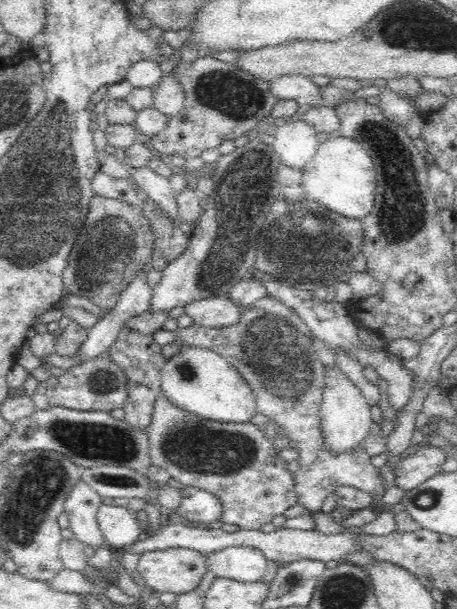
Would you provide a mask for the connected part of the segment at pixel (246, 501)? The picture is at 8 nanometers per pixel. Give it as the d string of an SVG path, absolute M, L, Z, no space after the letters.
M160 394L154 403L152 422L146 428L149 458L152 466L164 468L170 477L180 484L206 490L214 494L222 504L224 512L221 520L226 524L236 524L240 530L260 530L264 524L272 522L274 516L284 515L286 510L298 503L294 491L294 476L287 470L287 463L278 457L273 439L267 438L258 426L252 423L225 424L214 420L203 420L198 416L178 409L168 397Z

